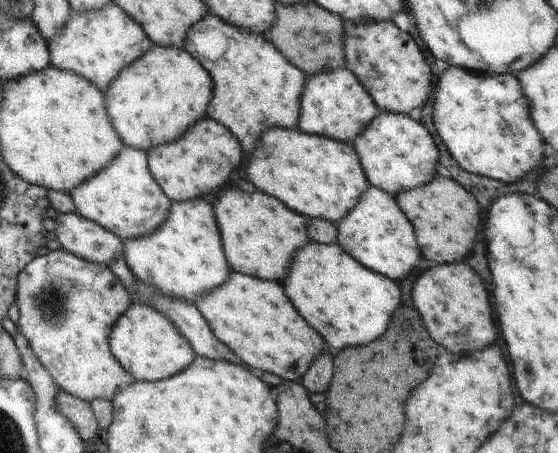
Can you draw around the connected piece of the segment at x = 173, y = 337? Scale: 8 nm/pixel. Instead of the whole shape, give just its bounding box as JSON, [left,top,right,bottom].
[109,301,197,381]

